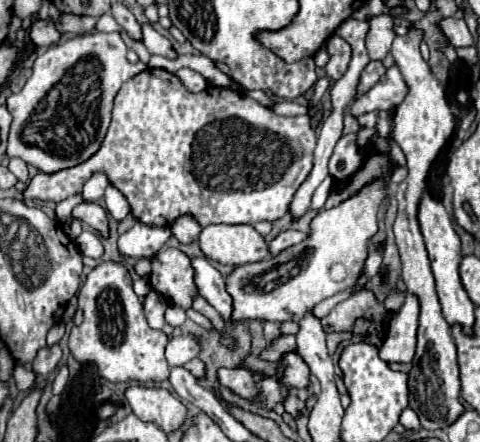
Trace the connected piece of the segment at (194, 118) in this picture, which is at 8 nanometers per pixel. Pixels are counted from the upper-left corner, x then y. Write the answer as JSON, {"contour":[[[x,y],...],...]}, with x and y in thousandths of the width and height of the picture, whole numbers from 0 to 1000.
{"contour":[[[302,156],[256,188],[244,210],[235,269],[210,337],[160,378],[110,396],[77,391],[48,441],[56,455],[123,459],[144,441],[169,437],[194,391],[219,387],[227,410],[269,455],[281,495],[302,509],[348,514],[377,486],[402,486],[419,514],[440,505],[531,509],[540,500],[585,495],[598,482],[619,423],[652,378],[656,324],[660,310],[644,260],[585,265],[569,247],[473,197],[431,197],[419,210],[394,210],[369,170],[340,156]]]}

